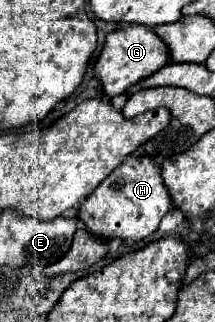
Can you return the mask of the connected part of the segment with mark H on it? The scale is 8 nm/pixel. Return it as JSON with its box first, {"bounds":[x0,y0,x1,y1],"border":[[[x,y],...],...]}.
{"bounds":[79,154,171,242],"border":[[[129,154],[123,164],[119,168],[115,168],[97,188],[91,196],[87,196],[87,200],[83,202],[83,206],[79,208],[79,218],[85,222],[85,228],[97,236],[105,236],[105,238],[115,238],[121,236],[125,242],[139,242],[145,236],[153,234],[161,222],[161,218],[171,210],[171,196],[163,184],[163,176],[161,176],[161,168],[159,164],[145,154]]]}

